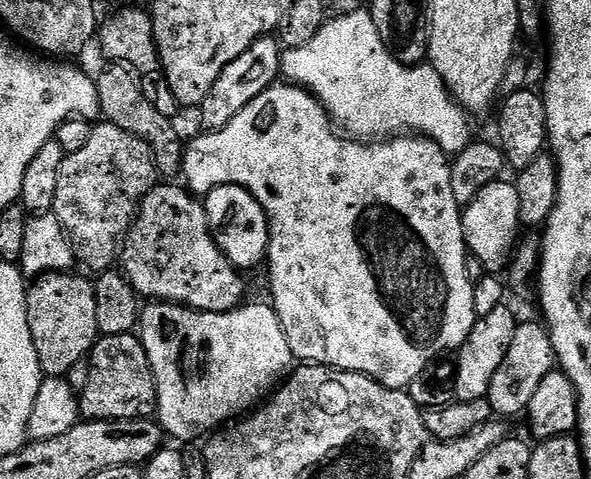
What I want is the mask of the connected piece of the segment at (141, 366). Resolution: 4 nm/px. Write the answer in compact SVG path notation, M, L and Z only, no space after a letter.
M135 333L100 336L90 359L90 384L79 395L80 412L87 421L151 419L156 414L154 372L146 348Z

